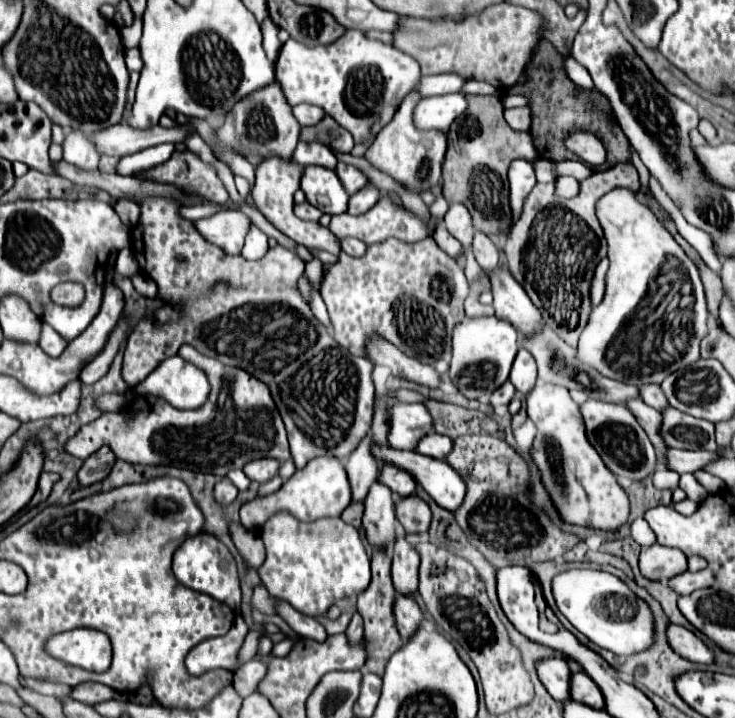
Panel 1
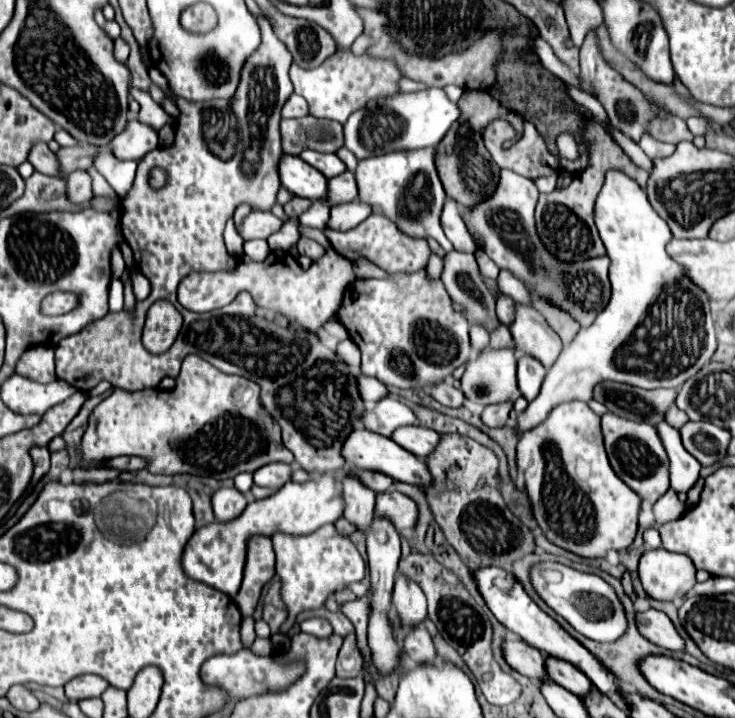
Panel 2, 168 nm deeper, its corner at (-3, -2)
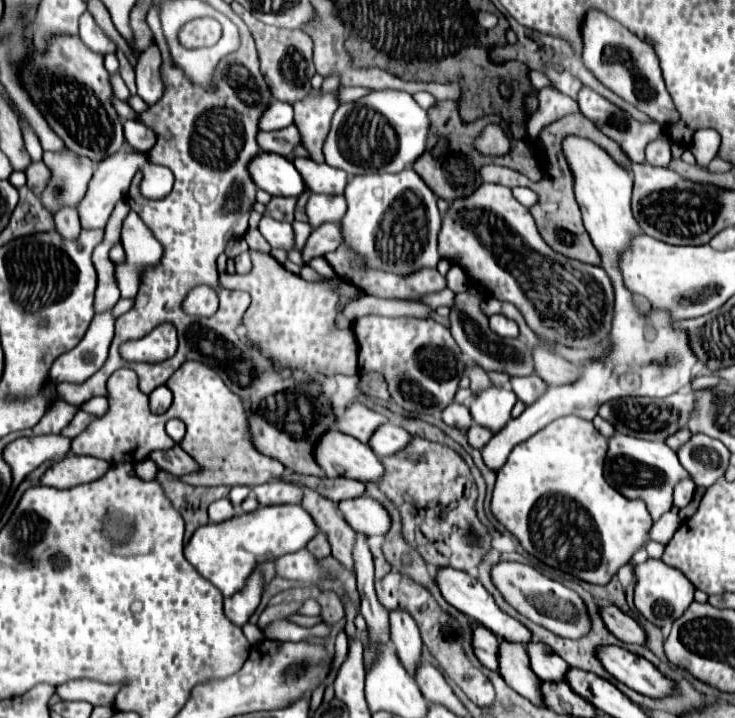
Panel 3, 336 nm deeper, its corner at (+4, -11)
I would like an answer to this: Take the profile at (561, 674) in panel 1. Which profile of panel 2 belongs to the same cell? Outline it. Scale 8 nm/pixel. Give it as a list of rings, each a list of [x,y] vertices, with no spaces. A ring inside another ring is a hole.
[[[506,639],[504,643],[504,655],[506,661],[522,675],[542,683],[548,681],[548,673],[546,673],[546,655],[530,645],[526,645],[524,641],[516,641],[516,639]]]

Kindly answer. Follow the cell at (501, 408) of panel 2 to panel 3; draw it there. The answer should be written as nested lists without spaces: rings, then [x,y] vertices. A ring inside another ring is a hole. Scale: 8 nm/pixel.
[[[473,424],[473,426],[469,428],[469,432],[467,432],[467,438],[469,438],[471,448],[477,448],[477,450],[481,450],[481,448],[489,442],[491,436],[493,436],[493,432],[489,432],[487,428],[481,428],[481,426],[477,426],[477,424]]]

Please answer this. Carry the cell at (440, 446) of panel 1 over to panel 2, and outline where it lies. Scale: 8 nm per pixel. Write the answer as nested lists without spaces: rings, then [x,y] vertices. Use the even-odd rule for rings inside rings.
[[[412,425],[412,427],[400,427],[392,439],[404,447],[406,451],[418,455],[420,459],[426,459],[434,447],[440,443],[440,435],[428,427],[420,427],[420,425]]]

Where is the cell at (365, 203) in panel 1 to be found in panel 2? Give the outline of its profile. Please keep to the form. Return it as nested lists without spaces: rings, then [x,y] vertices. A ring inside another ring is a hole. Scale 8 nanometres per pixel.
[[[358,199],[352,203],[334,205],[332,213],[330,213],[328,227],[338,229],[338,231],[348,231],[348,229],[356,227],[358,223],[362,223],[370,213],[372,213],[372,207],[364,201],[358,201]]]

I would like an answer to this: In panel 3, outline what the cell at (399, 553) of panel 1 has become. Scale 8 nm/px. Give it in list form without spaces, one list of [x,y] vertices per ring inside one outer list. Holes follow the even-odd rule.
[[[395,610],[391,618],[391,642],[403,668],[413,676],[421,664],[421,634],[415,620],[405,610]]]

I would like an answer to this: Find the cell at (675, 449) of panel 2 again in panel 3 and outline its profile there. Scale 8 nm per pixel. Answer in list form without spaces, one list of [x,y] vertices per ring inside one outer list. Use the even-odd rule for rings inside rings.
[[[683,480],[683,482],[679,482],[677,486],[675,486],[675,506],[677,508],[685,508],[689,502],[691,502],[691,498],[693,498],[693,490],[695,490],[695,484],[693,484],[693,480]]]

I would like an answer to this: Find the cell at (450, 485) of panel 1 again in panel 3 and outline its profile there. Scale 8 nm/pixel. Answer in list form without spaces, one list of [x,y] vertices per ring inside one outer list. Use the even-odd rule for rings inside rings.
[[[339,430],[325,432],[325,436],[321,436],[321,444],[317,444],[317,464],[321,464],[329,478],[343,476],[375,482],[383,476],[383,464],[373,450]]]

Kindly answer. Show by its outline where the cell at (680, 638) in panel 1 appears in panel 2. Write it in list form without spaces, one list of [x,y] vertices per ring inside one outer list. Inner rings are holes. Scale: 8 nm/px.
[[[648,609],[646,613],[638,613],[636,621],[638,621],[640,633],[648,641],[656,643],[662,649],[684,651],[684,639],[678,635],[676,627],[672,625],[672,621],[668,619],[666,613],[656,611],[656,609]]]

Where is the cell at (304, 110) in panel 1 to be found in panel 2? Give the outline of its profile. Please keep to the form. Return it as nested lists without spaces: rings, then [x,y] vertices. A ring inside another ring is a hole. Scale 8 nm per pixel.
[[[292,95],[292,97],[286,101],[284,109],[282,109],[282,117],[286,117],[286,119],[300,119],[300,117],[306,117],[306,115],[310,115],[308,103],[306,103],[306,99],[300,97],[300,95]]]

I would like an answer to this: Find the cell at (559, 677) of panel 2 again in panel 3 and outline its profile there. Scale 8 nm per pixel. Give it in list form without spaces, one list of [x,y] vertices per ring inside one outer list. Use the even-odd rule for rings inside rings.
[[[529,642],[527,654],[531,658],[531,668],[539,676],[539,680],[549,680],[549,682],[565,680],[565,672],[569,666],[549,646],[541,642]]]

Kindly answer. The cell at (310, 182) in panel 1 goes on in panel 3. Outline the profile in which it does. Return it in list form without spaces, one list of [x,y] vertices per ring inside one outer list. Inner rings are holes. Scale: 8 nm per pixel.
[[[263,152],[249,162],[249,172],[257,188],[269,192],[271,196],[299,196],[305,190],[305,182],[293,162],[283,156]]]

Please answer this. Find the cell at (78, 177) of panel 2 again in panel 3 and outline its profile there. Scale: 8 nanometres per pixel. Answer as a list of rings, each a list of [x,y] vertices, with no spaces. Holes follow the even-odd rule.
[[[61,208],[55,214],[55,230],[65,238],[65,240],[75,240],[81,232],[79,226],[79,214],[75,208]]]

